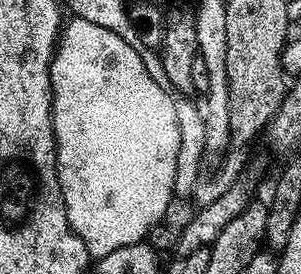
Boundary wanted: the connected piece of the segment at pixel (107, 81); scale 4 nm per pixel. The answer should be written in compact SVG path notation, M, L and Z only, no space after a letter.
M73 16L64 21L61 38L57 42L49 73L53 91L53 133L57 143L57 173L67 218L71 222L71 230L75 230L75 234L79 234L79 238L83 238L89 255L93 258L106 256L111 254L111 250L119 250L123 246L142 243L155 226L155 222L159 222L159 218L163 218L163 210L167 210L167 202L171 202L175 198L173 183L175 182L180 136L179 123L175 116L174 97L171 95L170 89L151 78L140 51L131 47L119 34L107 30L104 26L95 26L94 23L87 22L86 19L79 16Z

